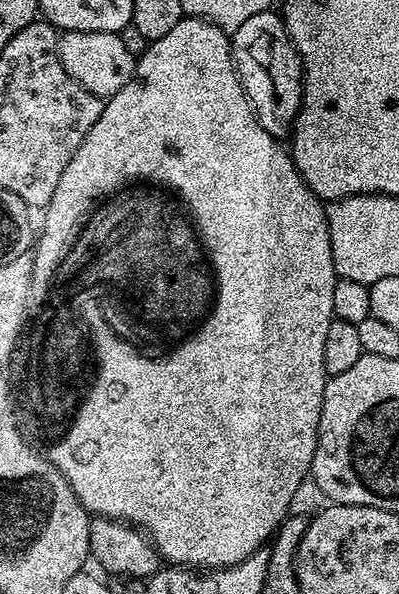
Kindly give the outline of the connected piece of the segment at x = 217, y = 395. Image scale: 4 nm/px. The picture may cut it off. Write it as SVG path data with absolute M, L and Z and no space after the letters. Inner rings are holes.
M183 16L176 26L166 31L162 39L151 42L143 54L138 57L136 62L135 74L125 83L125 85L104 101L102 115L98 115L98 123L90 127L90 135L82 139L82 147L74 151L74 159L66 163L66 171L62 171L62 179L58 179L58 187L54 187L54 195L50 203L43 210L44 230L39 230L38 236L34 241L34 252L32 258L32 292L30 294L30 305L34 312L31 314L30 334L38 339L42 345L42 352L36 363L36 380L45 382L49 387L54 387L54 393L60 398L60 405L65 411L80 409L74 413L71 432L66 432L57 445L47 448L46 456L48 462L70 483L74 495L84 504L84 508L89 514L98 517L110 517L114 521L127 521L129 525L143 531L150 538L153 545L160 552L161 558L165 562L171 563L176 567L195 567L200 571L209 569L228 569L231 565L242 563L254 551L265 548L276 535L276 530L289 516L292 500L296 497L296 492L300 489L300 484L312 472L312 460L316 450L316 440L318 439L318 427L320 426L320 412L322 411L322 399L324 398L324 382L326 374L322 355L326 344L326 331L332 322L334 311L334 283L338 280L334 259L330 251L330 231L328 230L328 215L325 202L310 191L310 187L304 182L304 177L296 170L296 165L292 161L292 154L287 148L284 149L279 140L270 136L258 123L254 111L250 107L248 97L244 93L244 88L240 82L240 77L236 73L236 64L232 62L232 42L229 34L223 28L215 25L212 21L206 21L203 17ZM76 229L97 229L100 233L72 233ZM160 375L168 381L164 381L164 397L158 397L158 405L150 397L150 377Z

